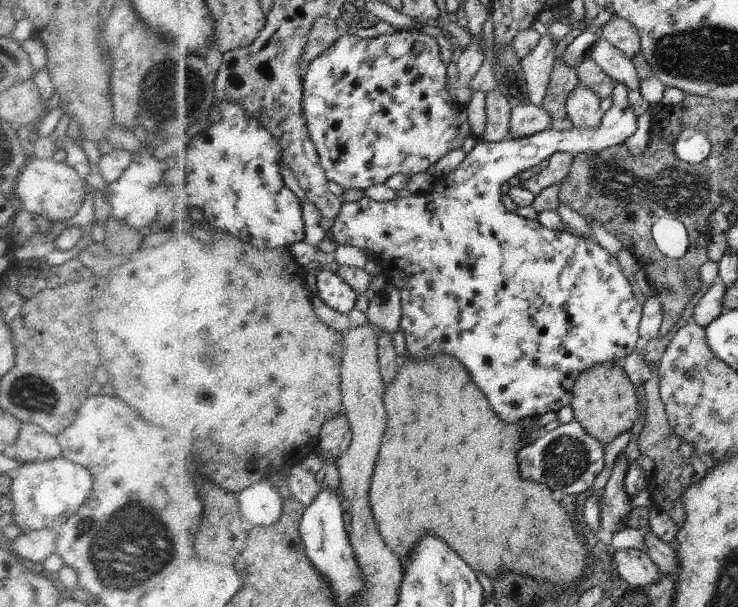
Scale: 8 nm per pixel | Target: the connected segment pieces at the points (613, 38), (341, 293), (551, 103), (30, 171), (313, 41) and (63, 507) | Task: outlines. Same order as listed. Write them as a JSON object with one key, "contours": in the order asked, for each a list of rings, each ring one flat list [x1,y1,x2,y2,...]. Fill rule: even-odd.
{"contours":[[[616,15,603,26,600,37,621,50,626,58,633,60,641,52,638,29,629,20]],[[324,268,317,276,318,294,332,308,343,313,351,313,358,304,359,292,339,275,329,268]],[[563,60,555,61,554,70,552,71,548,90,540,107,551,116,550,129,562,130,562,120,567,118,567,110,565,107,567,98,571,92,580,84,577,77,576,69,568,67]],[[33,156,18,175,13,198,17,208,41,216,47,223,63,223,77,214,83,205,86,193,85,182,65,161,40,160]],[[320,17,312,29,310,42,303,56,304,64,312,64,322,53,332,48,344,33,338,28,336,19,332,17]],[[66,457,37,462,24,463,12,473,11,497,13,500,14,522,23,531,37,531,61,526,73,515,90,494,93,478,89,470]]]}

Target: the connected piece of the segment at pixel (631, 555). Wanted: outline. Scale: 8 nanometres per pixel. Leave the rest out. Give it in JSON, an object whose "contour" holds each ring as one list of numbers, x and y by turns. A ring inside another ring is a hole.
{"contour":[[622,549,616,550,611,555,612,560,616,562,616,568,619,572,620,578,628,582,630,589,644,589,647,586,656,584,662,574,659,571,659,566,651,558,647,552,640,551,639,549]]}

